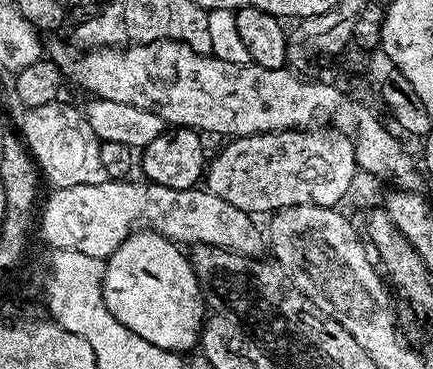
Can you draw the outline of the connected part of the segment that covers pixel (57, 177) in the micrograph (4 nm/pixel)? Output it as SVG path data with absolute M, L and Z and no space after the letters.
M53 100L45 106L29 107L24 110L21 117L20 136L23 138L25 148L32 154L38 170L50 181L53 189L73 187L75 185L94 185L106 181L106 175L100 158L101 142L98 141L95 131L87 123L84 112L73 105L60 105L60 100Z

